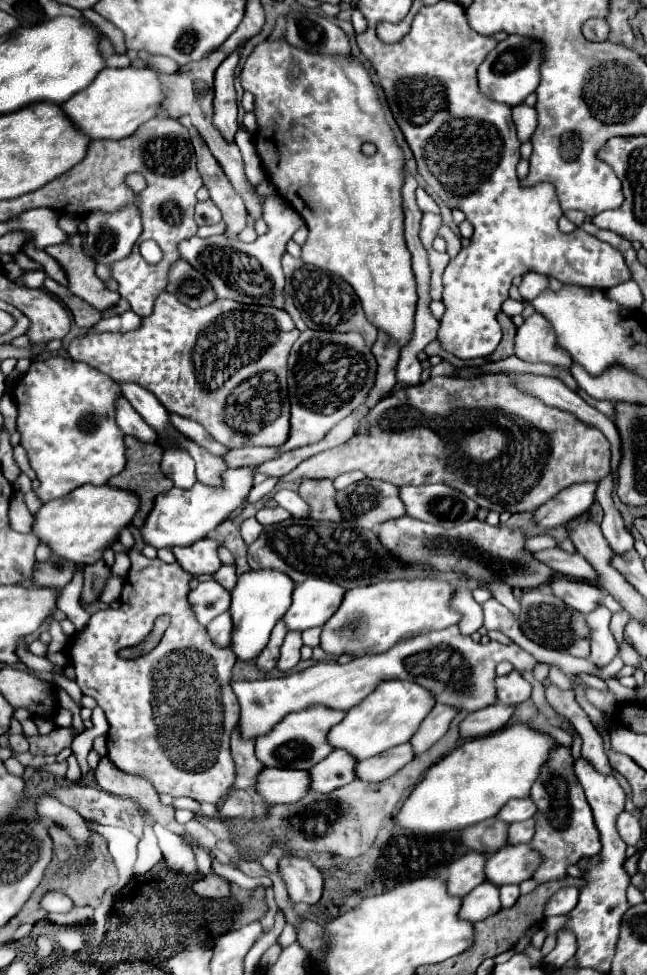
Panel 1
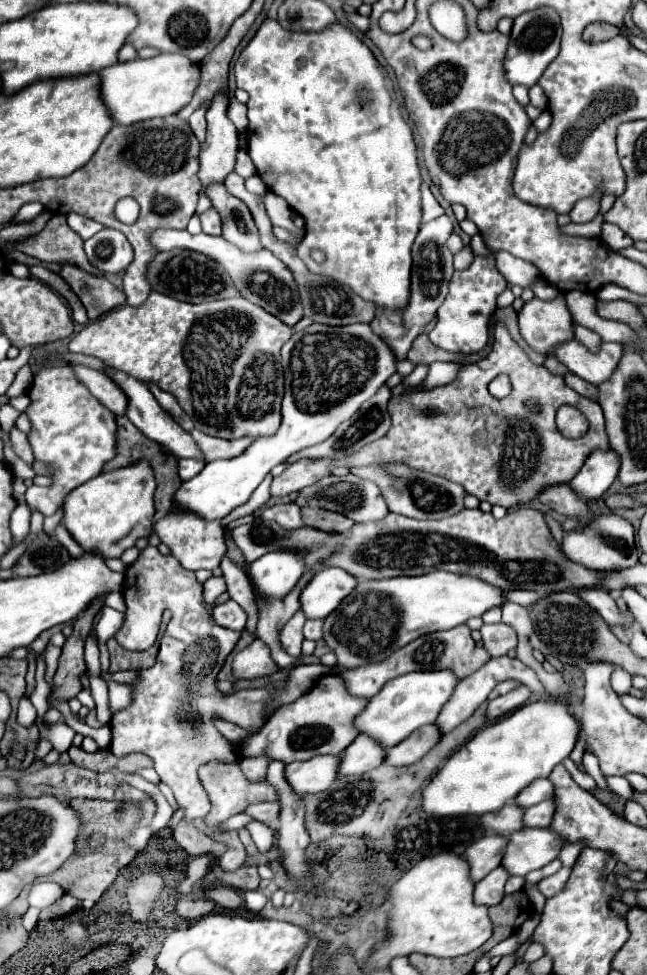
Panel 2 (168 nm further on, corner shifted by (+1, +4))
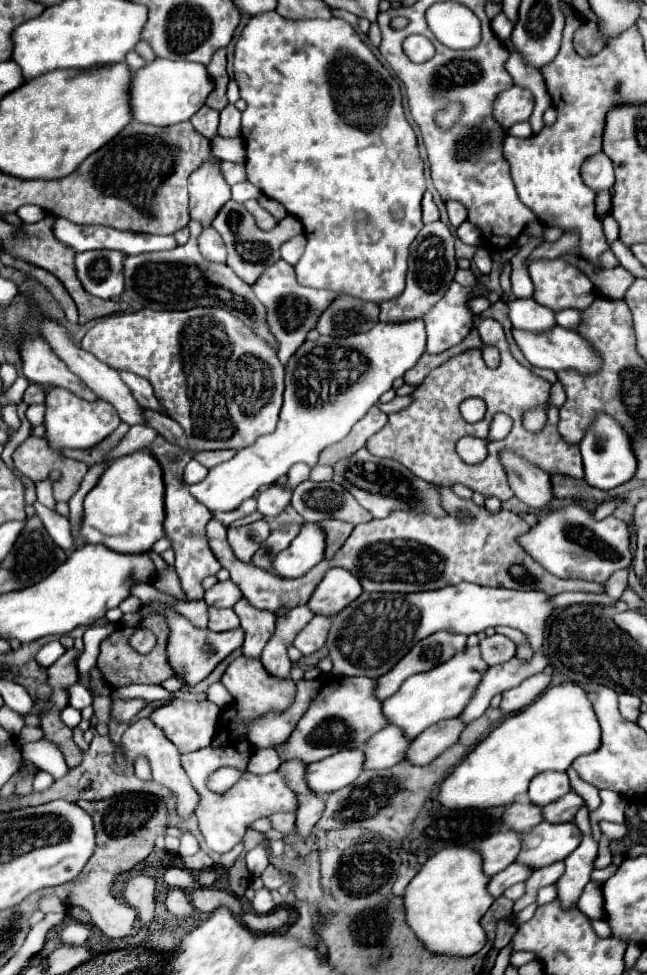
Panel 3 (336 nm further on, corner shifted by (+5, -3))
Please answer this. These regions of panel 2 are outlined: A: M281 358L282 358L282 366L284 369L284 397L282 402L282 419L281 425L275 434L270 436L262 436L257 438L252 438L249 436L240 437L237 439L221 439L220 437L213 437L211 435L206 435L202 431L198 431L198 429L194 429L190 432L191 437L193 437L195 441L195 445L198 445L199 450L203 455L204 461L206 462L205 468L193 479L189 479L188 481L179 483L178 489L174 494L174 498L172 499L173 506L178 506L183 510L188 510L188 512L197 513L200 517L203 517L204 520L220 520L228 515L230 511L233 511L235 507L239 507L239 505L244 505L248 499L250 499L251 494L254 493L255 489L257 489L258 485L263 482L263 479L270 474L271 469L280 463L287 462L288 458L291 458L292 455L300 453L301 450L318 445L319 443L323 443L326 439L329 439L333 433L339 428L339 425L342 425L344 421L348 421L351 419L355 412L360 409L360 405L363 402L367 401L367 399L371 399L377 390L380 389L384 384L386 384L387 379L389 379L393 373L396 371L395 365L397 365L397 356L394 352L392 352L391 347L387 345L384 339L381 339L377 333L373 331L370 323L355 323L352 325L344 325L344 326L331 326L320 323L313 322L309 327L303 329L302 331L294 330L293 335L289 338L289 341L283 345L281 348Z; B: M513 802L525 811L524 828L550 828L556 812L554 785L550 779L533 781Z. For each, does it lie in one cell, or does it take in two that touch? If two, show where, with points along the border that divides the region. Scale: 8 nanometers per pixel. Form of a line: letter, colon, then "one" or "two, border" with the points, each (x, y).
A: two, border (253, 438), (238, 455), (206, 462)
B: two, border (553, 798), (547, 798), (536, 804), (530, 804), (524, 810)

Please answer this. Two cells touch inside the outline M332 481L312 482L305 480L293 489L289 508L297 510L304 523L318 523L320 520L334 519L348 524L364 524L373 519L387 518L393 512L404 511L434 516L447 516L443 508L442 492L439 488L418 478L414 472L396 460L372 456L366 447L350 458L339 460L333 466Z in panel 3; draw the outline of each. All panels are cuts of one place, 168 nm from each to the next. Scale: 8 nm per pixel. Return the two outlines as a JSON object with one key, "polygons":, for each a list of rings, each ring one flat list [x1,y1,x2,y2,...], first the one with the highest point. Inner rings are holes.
{"polygons":[[[366,447,350,458,339,460,339,463,332,467,332,482,342,484,343,488,351,492,359,504,373,515,373,519,387,518,398,511,430,515,435,519,447,516,446,508,443,508,442,492,436,485,418,478,414,472,396,460,372,456]],[[305,480,293,489,289,508,297,510,304,523,318,523,334,519,348,524,364,524,373,520,373,515,343,488,332,481,312,482]]]}

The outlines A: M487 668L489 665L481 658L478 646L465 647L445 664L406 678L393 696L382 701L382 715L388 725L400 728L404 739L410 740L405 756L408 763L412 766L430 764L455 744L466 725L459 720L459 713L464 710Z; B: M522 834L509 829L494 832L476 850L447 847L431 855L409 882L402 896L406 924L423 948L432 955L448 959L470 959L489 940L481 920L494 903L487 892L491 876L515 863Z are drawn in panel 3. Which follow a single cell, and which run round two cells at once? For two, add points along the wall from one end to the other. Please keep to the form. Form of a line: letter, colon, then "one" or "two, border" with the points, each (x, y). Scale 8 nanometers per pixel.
A: two, border (457, 718), (441, 719), (421, 731), (410, 741)
B: two, border (476, 850), (481, 858), (482, 872), (489, 877)

